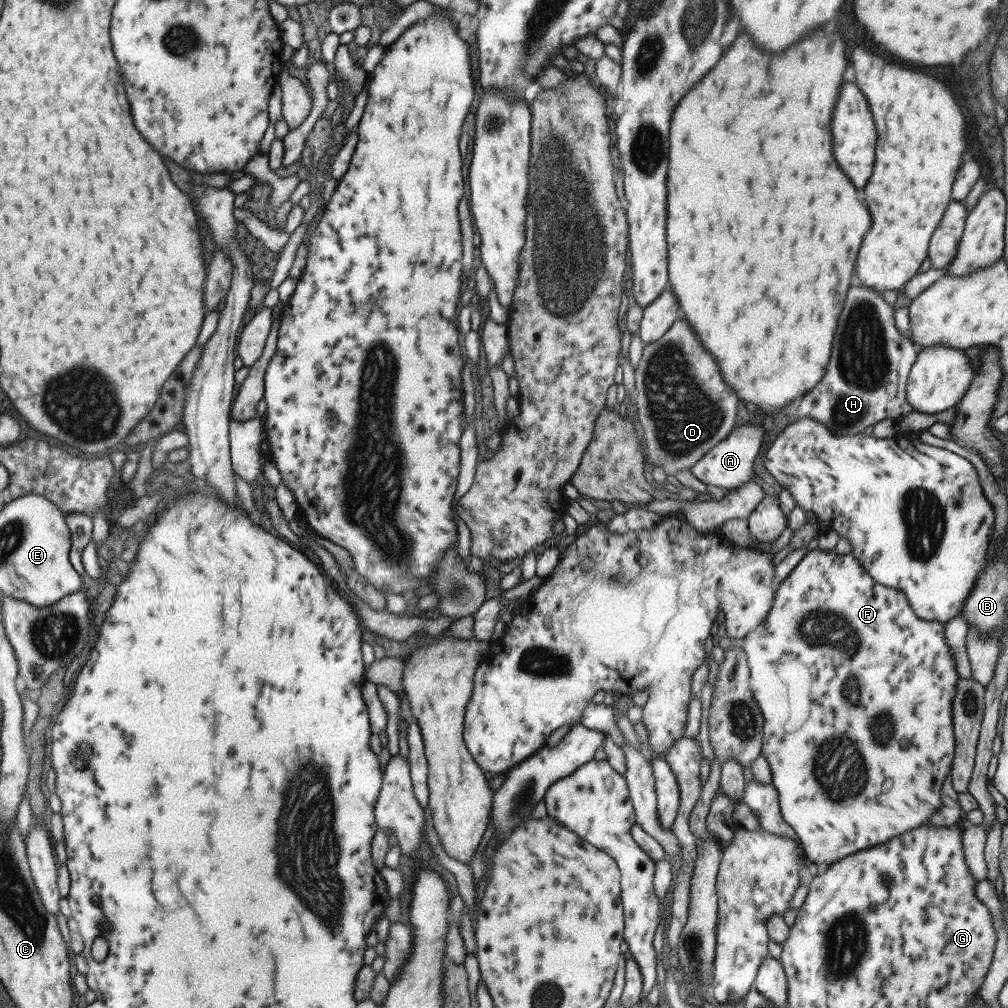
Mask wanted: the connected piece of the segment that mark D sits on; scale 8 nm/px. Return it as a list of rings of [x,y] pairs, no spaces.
[[[678,317],[660,339],[642,346],[642,355],[634,369],[634,400],[637,422],[641,426],[642,444],[645,446],[644,462],[648,470],[660,466],[665,474],[693,466],[713,446],[731,431],[738,398],[729,390],[715,366],[715,360],[705,352],[688,322]]]

